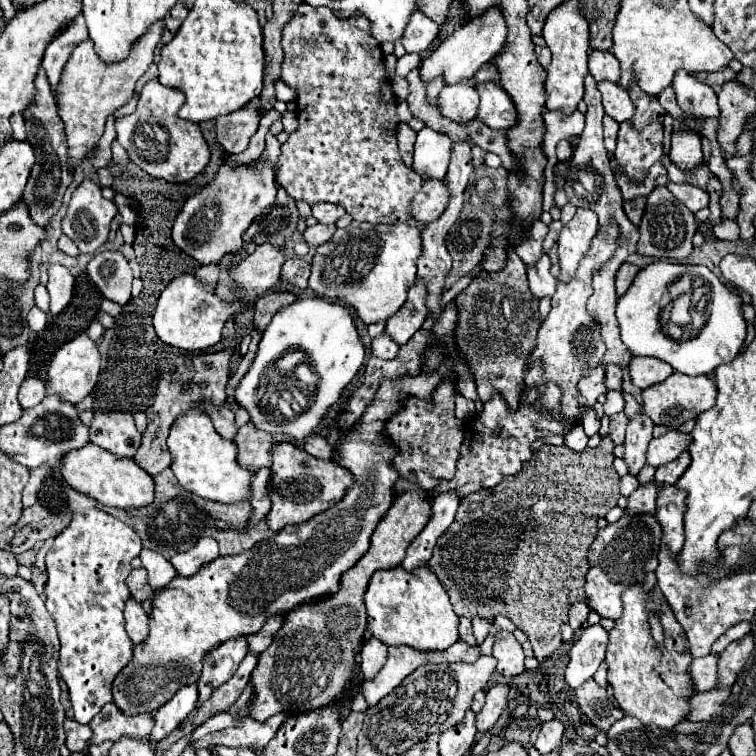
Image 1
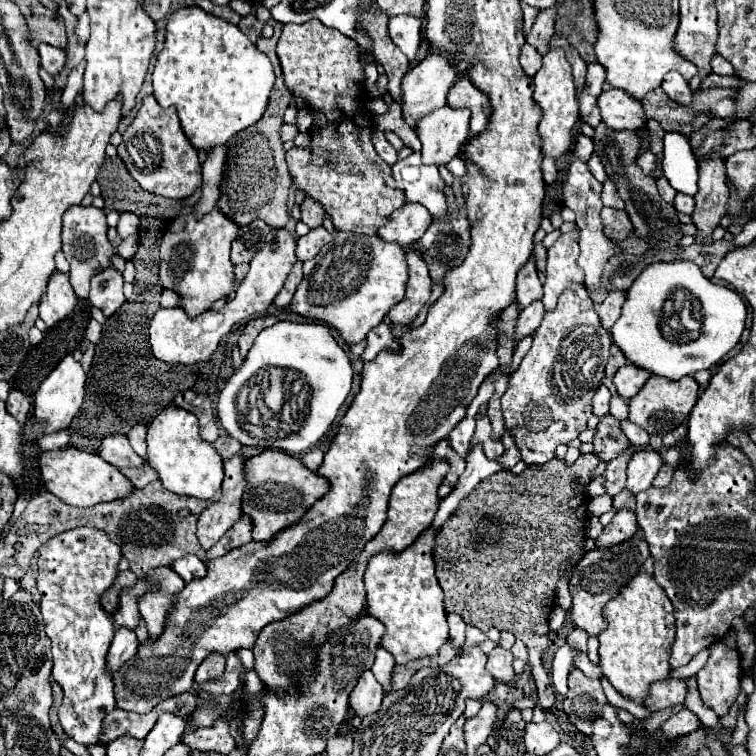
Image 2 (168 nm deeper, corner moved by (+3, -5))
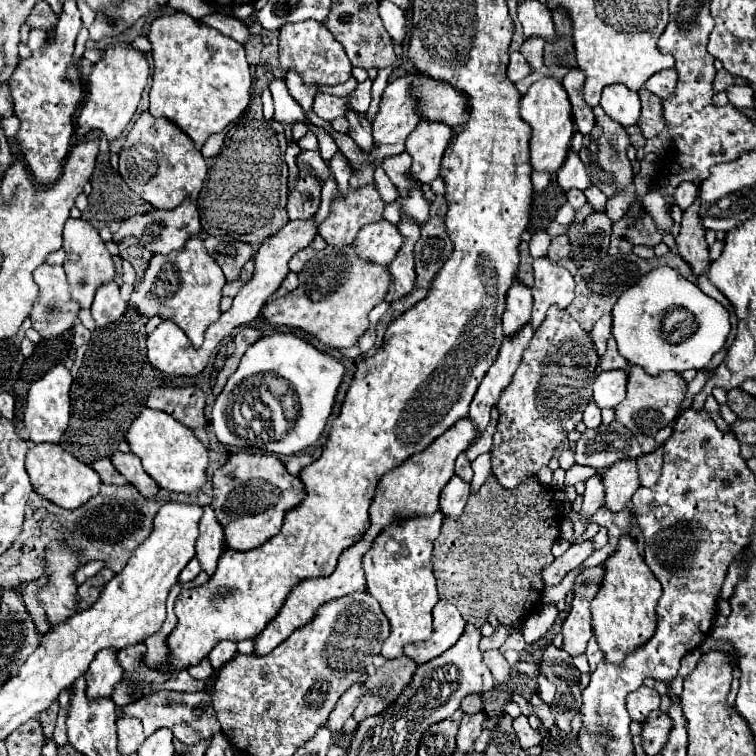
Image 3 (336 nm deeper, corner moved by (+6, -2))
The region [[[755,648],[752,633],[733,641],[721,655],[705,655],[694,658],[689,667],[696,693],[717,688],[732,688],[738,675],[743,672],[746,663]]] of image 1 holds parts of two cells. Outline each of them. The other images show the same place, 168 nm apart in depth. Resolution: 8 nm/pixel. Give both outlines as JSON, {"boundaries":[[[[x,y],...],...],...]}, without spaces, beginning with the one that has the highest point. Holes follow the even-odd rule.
{"boundaries":[[[[752,633],[733,641],[719,657],[717,688],[732,688],[755,648]]],[[[705,655],[694,658],[689,667],[696,693],[707,691],[717,686],[719,679],[718,664],[720,655]]]]}

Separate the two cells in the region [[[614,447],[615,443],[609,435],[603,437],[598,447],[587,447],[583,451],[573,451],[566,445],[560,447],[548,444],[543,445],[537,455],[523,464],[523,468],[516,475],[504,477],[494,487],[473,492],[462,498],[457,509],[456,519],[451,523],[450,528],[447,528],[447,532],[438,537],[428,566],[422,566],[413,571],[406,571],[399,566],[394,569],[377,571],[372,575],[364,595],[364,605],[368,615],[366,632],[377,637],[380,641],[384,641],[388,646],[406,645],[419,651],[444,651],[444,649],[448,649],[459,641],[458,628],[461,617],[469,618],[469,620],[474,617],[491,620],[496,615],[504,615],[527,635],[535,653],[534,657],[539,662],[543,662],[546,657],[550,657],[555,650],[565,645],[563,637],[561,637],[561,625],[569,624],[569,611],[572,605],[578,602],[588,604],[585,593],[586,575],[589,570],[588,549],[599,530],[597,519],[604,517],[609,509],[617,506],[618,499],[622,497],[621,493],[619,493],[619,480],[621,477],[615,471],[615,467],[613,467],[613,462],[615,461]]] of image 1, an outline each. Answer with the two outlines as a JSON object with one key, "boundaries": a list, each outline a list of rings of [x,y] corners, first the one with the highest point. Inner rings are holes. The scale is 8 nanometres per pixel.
{"boundaries":[[[[609,435],[603,437],[598,447],[587,447],[583,451],[573,451],[573,449],[566,445],[560,447],[548,444],[543,445],[537,455],[523,464],[523,468],[516,475],[504,477],[494,487],[473,492],[460,500],[456,519],[451,523],[450,528],[447,528],[447,532],[438,537],[437,544],[428,564],[430,571],[437,576],[442,587],[445,588],[453,611],[455,611],[459,618],[465,617],[471,620],[474,617],[481,617],[485,620],[491,620],[496,615],[508,617],[518,629],[521,629],[527,635],[531,642],[532,650],[535,653],[534,657],[539,662],[543,662],[546,657],[550,657],[560,646],[565,645],[563,637],[561,637],[561,625],[569,624],[569,611],[572,605],[578,602],[588,604],[585,593],[586,575],[589,570],[588,549],[593,540],[595,540],[596,533],[599,530],[597,519],[604,517],[609,509],[617,506],[618,499],[622,497],[621,493],[619,493],[619,480],[621,477],[615,471],[615,467],[613,467],[613,462],[615,461],[615,455],[613,454],[614,447],[615,443]]],[[[399,566],[375,572],[369,580],[364,605],[368,615],[366,632],[384,641],[388,646],[406,645],[419,651],[444,651],[459,641],[460,618],[453,611],[445,588],[428,566],[413,571],[406,571]]]]}

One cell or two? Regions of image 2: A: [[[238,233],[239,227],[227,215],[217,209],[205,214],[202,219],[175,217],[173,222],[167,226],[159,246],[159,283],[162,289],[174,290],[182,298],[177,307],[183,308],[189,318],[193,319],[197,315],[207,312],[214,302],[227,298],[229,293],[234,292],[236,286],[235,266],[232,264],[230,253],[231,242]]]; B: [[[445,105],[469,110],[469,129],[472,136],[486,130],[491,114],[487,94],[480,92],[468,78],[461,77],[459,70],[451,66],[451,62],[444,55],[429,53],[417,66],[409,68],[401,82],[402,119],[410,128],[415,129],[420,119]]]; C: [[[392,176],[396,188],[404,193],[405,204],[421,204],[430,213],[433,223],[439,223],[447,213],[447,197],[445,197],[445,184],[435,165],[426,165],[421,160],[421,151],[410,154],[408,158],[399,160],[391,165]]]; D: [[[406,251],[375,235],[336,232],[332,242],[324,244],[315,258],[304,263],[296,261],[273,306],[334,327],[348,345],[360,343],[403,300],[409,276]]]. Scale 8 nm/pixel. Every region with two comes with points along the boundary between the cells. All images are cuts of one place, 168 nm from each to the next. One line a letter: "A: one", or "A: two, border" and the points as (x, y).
A: one
B: two, border (460, 76), (447, 91), (446, 104)
C: one
D: two, border (303, 263), (302, 276), (296, 286), (293, 297), (285, 308)

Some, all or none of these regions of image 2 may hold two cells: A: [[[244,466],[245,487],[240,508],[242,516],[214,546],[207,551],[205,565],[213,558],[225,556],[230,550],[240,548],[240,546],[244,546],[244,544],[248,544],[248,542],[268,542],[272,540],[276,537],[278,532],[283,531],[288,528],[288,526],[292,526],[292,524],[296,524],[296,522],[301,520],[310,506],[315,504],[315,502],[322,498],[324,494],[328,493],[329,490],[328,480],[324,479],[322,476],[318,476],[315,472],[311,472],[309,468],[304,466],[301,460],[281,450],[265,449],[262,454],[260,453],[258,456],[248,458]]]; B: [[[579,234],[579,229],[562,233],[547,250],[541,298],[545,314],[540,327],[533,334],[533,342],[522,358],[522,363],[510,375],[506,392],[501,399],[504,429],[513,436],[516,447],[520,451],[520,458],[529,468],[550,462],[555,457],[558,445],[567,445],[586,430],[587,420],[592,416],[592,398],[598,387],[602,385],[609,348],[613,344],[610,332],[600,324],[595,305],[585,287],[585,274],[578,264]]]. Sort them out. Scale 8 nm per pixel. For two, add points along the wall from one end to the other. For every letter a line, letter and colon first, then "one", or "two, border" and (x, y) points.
A: two, border (242, 516), (246, 516), (250, 522), (249, 528), (252, 540)
B: two, border (584, 285), (572, 283), (557, 298), (554, 309), (545, 312)

